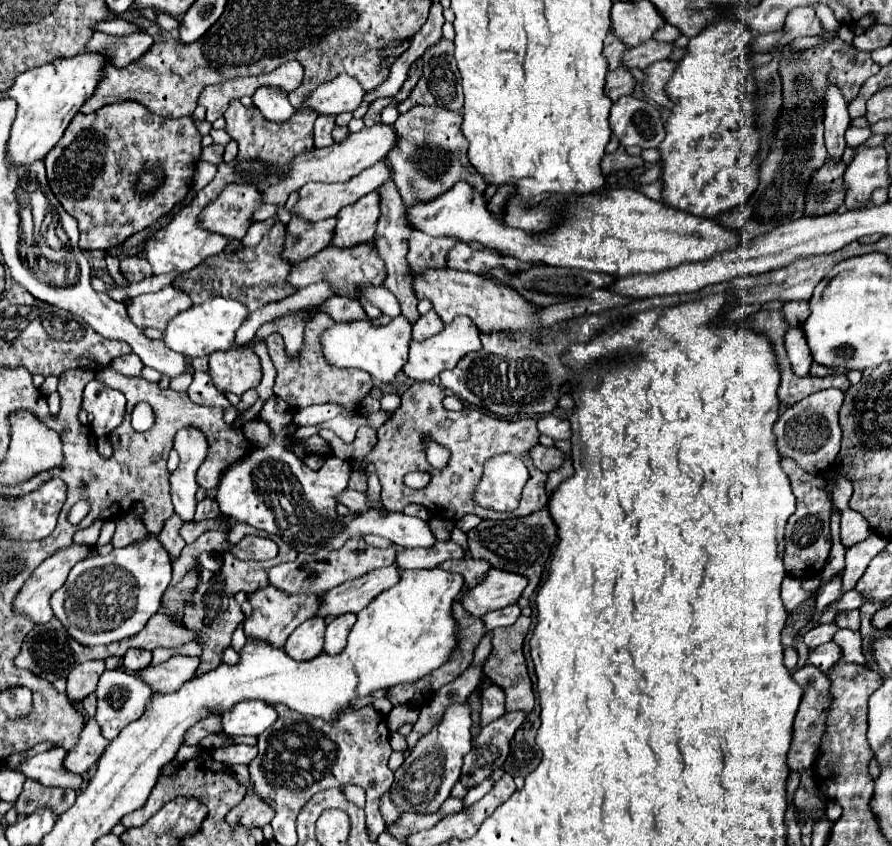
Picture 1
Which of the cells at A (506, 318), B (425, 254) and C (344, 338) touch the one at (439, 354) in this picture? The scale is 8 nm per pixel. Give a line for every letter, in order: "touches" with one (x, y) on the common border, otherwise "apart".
A: touches (469, 317)
B: apart
C: touches (407, 355)

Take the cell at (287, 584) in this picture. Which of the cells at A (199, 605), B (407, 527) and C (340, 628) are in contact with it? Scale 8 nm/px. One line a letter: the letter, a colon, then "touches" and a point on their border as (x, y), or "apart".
A: touches (277, 564)
B: touches (331, 549)
C: apart

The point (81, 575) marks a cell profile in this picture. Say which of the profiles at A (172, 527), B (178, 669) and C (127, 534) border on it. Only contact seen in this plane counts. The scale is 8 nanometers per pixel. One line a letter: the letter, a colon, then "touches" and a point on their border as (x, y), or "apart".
A: touches (164, 548)
B: apart
C: touches (130, 543)

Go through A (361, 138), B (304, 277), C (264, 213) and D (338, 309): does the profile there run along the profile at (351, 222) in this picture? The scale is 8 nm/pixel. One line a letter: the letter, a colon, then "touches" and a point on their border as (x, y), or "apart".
A: apart
B: touches (351, 246)
C: apart
D: apart

